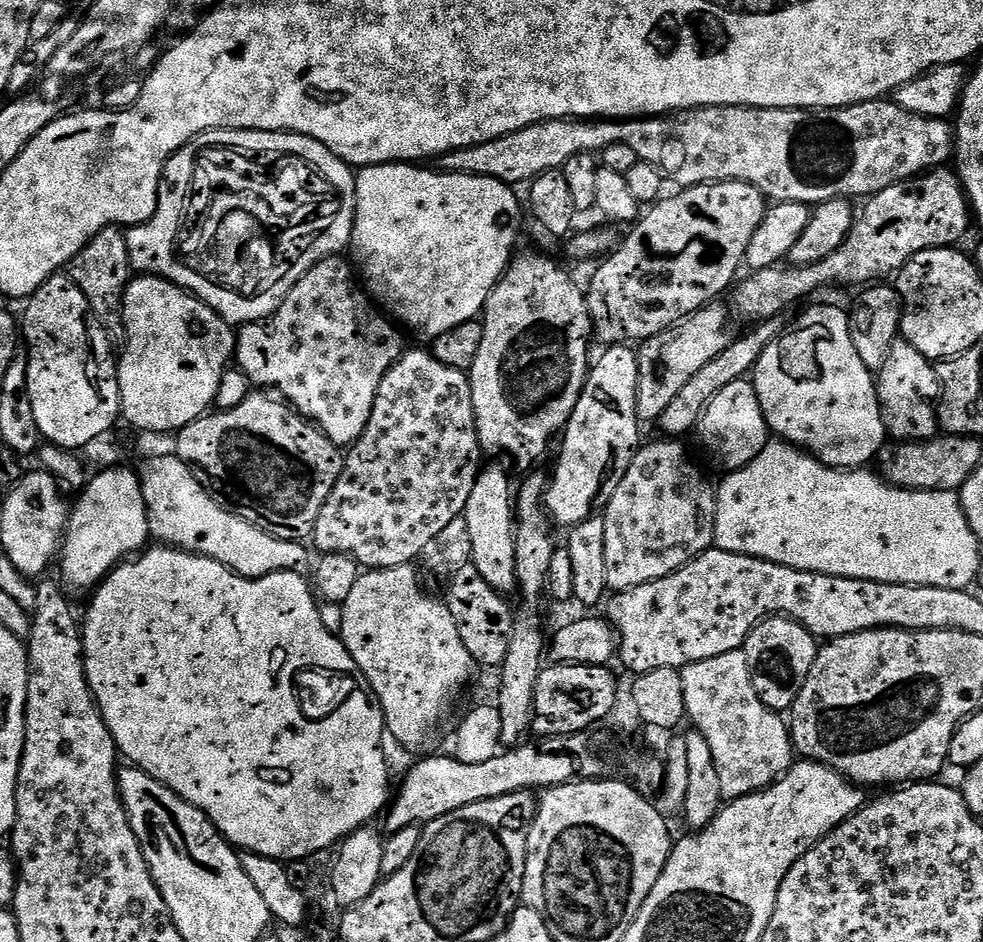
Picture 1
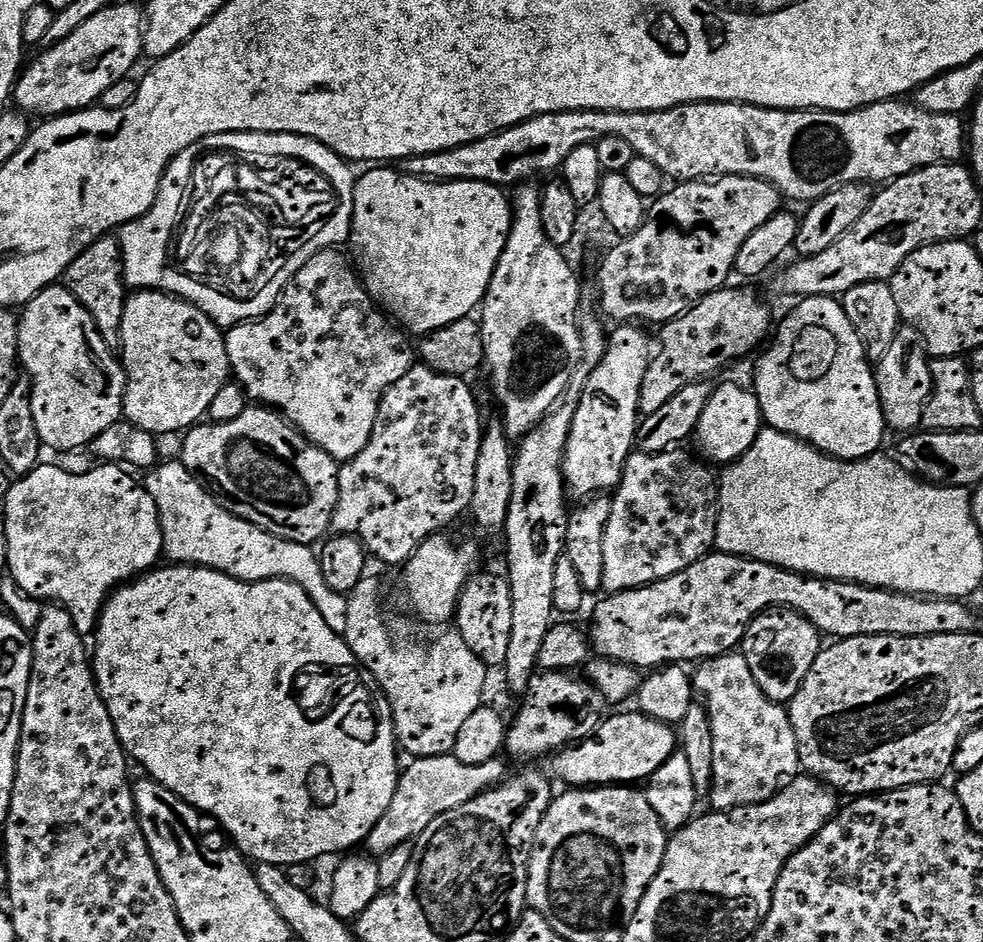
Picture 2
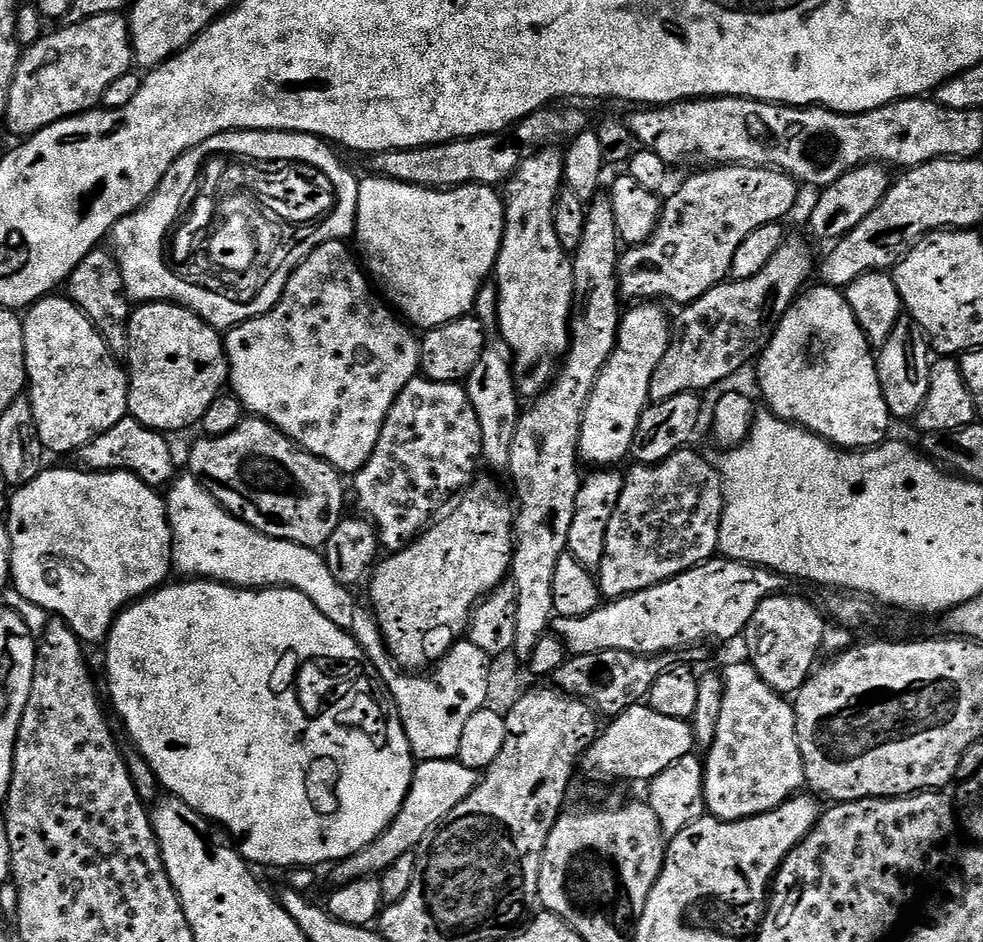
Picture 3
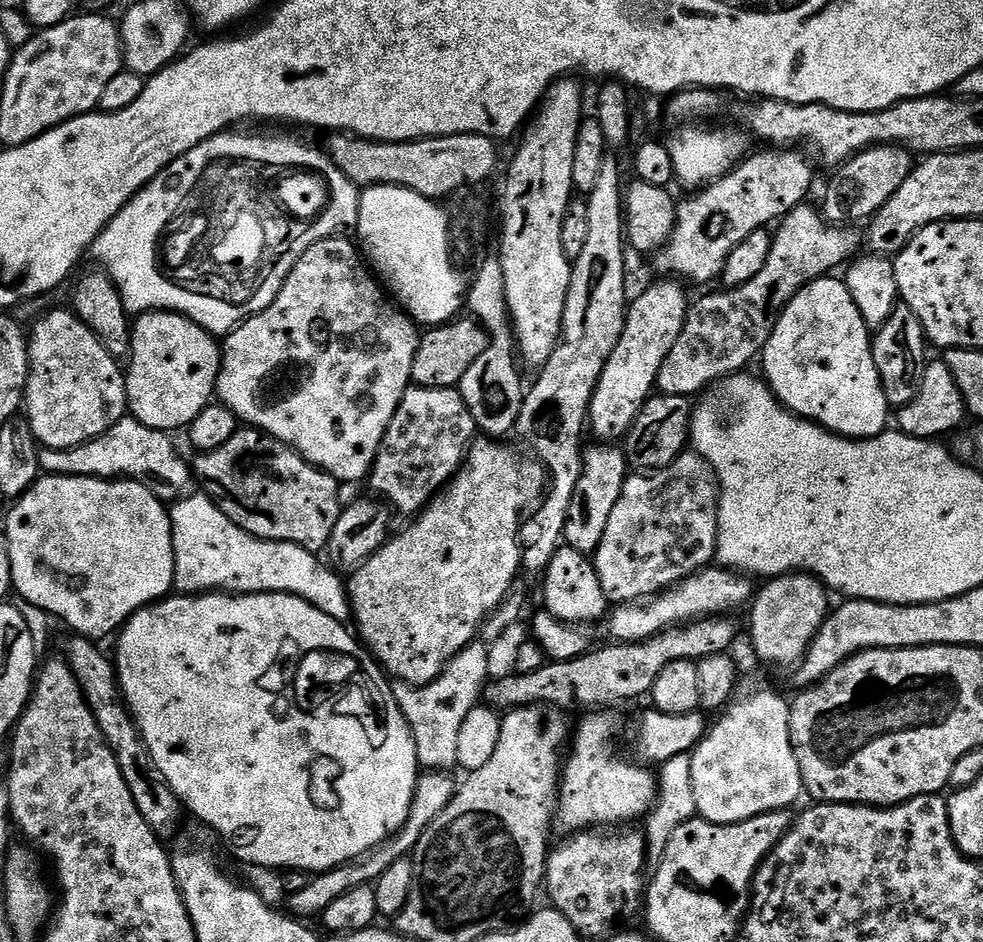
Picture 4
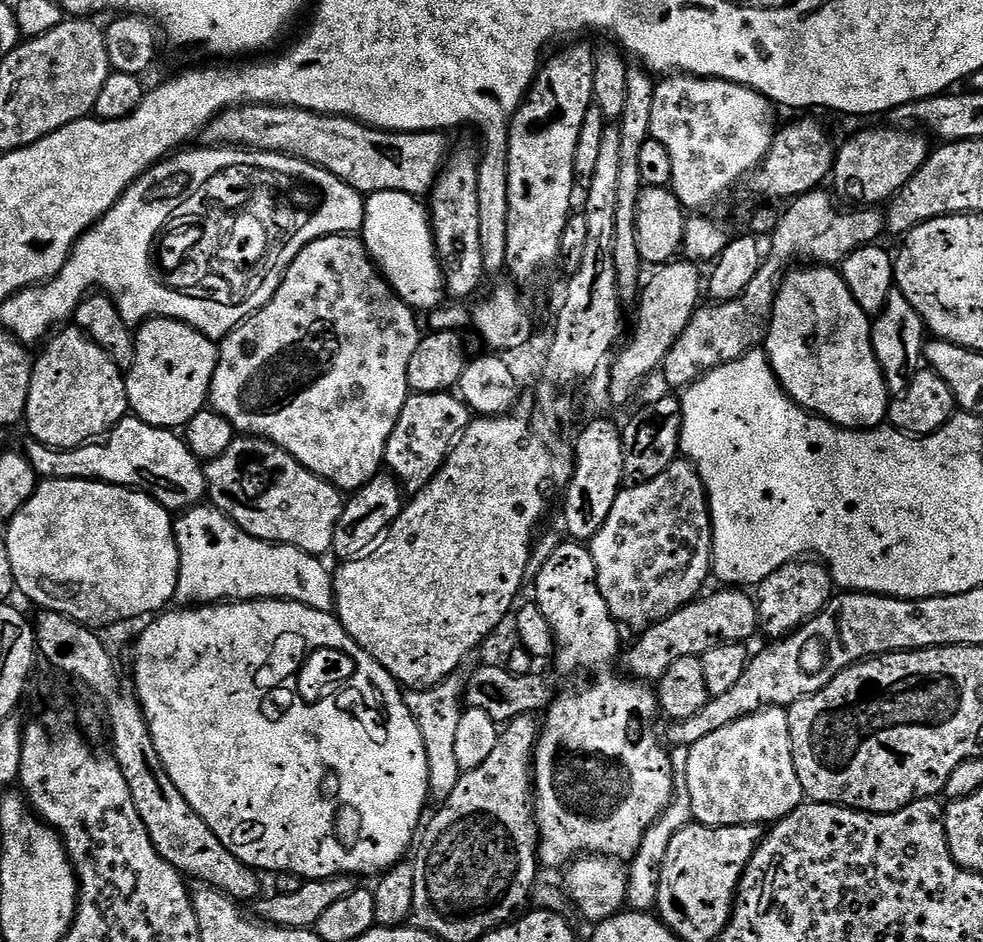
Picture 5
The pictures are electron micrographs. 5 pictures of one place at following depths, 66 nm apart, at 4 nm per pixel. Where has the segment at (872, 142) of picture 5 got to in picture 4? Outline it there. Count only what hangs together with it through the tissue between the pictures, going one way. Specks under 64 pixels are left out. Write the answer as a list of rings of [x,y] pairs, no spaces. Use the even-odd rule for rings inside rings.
[[[877,144],[874,148],[867,148],[857,156],[852,156],[831,173],[832,181],[824,192],[822,203],[824,219],[832,226],[848,226],[856,222],[852,220],[867,221],[876,215],[879,208],[886,206],[894,194],[898,194],[898,186],[906,182],[913,167],[913,153],[895,144]]]

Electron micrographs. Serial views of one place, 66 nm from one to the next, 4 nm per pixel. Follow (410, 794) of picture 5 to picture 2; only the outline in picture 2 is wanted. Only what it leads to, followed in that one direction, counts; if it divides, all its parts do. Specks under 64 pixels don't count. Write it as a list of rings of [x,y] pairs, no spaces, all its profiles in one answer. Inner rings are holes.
[[[177,563],[168,566],[172,568],[164,567],[157,567],[117,588],[100,613],[98,631],[94,636],[96,684],[110,710],[110,718],[125,753],[135,763],[137,760],[157,784],[166,786],[187,804],[211,816],[221,829],[225,828],[223,831],[230,837],[231,843],[256,864],[306,864],[316,862],[319,856],[347,853],[352,850],[347,848],[355,844],[363,845],[370,830],[374,830],[382,814],[386,814],[390,802],[394,802],[394,792],[402,771],[402,764],[396,761],[398,743],[392,708],[383,689],[350,650],[343,635],[326,626],[326,618],[318,614],[314,602],[306,590],[302,590],[302,586],[289,580],[263,580],[257,584],[247,584],[218,570],[190,564]]]

